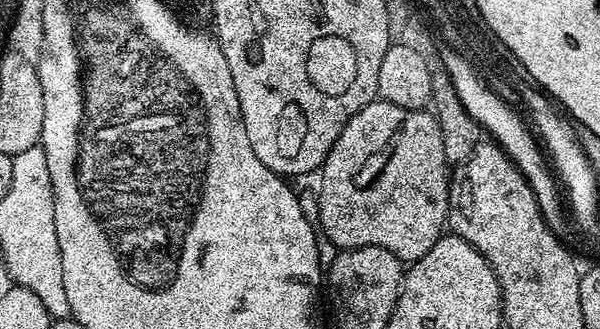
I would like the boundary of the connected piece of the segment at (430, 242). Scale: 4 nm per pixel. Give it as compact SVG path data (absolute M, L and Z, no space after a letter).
M380 100L367 103L351 116L339 140L335 140L319 177L321 187L315 190L319 230L341 250L378 246L393 253L403 264L412 264L427 256L443 237L449 216L451 174L443 152L443 132L439 132L437 118L428 109L408 110Z

